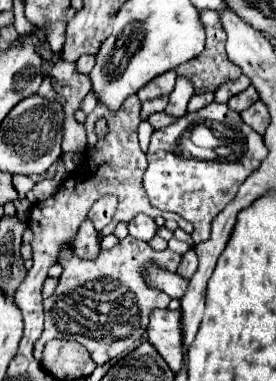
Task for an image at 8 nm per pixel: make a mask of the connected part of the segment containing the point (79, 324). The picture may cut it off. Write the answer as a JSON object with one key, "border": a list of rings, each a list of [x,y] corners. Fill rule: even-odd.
{"border":[[[128,235],[116,247],[100,250],[96,260],[82,260],[74,250],[68,250],[60,256],[60,264],[64,272],[52,298],[44,300],[46,326],[40,340],[34,344],[34,358],[40,362],[44,344],[60,338],[84,344],[92,354],[92,360],[104,364],[136,346],[146,332],[152,310],[166,308],[170,302],[168,294],[146,284],[146,264],[156,264],[164,270],[178,270],[180,254],[172,250],[156,252],[148,243]]]}

